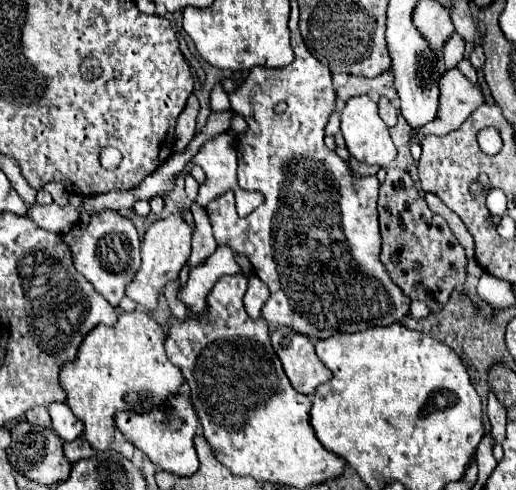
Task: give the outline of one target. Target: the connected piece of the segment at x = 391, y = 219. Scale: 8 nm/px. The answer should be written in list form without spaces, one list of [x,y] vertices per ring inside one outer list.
[[[387,169],[387,179],[379,189],[379,225],[381,225],[381,253],[391,281],[411,299],[425,303],[431,313],[447,303],[451,291],[467,279],[467,257],[455,239],[447,221],[435,215],[415,189],[407,171]]]

